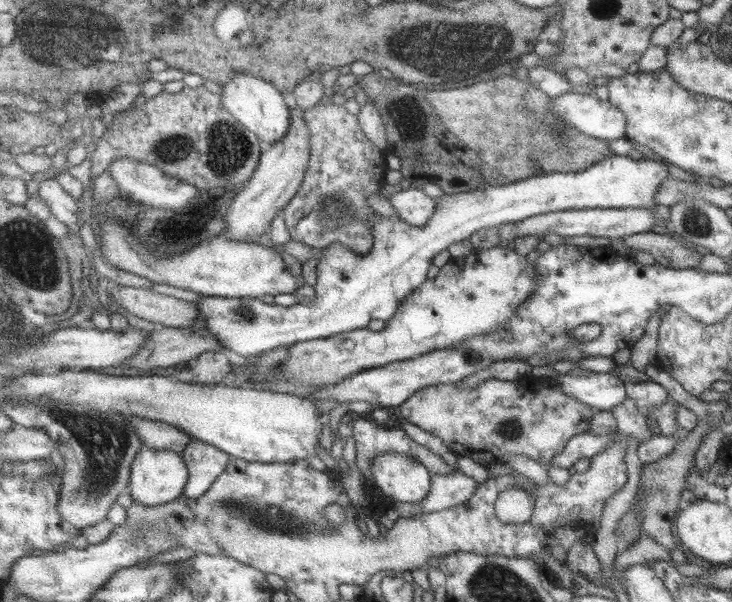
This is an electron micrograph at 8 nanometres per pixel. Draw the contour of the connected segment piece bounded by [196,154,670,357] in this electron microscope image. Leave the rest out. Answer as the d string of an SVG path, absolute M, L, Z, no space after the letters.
M627 156L607 157L605 160L581 172L554 172L544 176L534 176L506 185L484 185L471 192L450 194L436 198L437 210L424 226L414 226L402 218L385 218L380 214L373 217L374 248L366 255L358 255L344 244L336 242L324 249L326 258L317 262L318 282L316 299L306 304L281 306L275 302L268 304L260 298L226 298L203 295L196 305L200 309L199 321L216 333L216 337L226 348L247 356L258 356L282 346L294 346L308 340L332 338L344 332L368 328L372 320L391 321L405 300L428 280L428 270L433 258L443 250L469 239L474 232L483 228L494 228L502 224L518 223L532 216L559 212L566 209L585 210L590 208L654 208L657 190L670 178L666 165L656 160L644 158L632 160Z

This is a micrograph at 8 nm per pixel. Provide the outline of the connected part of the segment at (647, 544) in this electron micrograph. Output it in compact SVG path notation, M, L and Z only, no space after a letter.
M641 535L636 544L629 546L615 558L617 569L627 569L630 565L648 565L656 561L671 561L670 551L662 544L657 543L650 536Z

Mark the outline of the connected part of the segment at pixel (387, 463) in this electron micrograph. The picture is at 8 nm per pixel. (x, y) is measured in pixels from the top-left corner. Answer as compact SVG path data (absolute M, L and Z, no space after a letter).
M386 452L380 454L374 462L372 462L372 471L376 475L376 481L380 488L390 495L396 501L416 502L425 500L430 488L433 484L432 473L426 468L425 465L408 454L400 454L400 452Z

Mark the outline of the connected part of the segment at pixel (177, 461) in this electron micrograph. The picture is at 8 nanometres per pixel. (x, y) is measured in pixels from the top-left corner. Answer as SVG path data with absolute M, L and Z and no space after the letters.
M147 445L142 446L142 450L134 460L131 482L134 502L146 504L146 506L162 506L162 504L174 502L180 496L185 496L190 479L190 468L186 464L185 454L174 450L158 450Z

